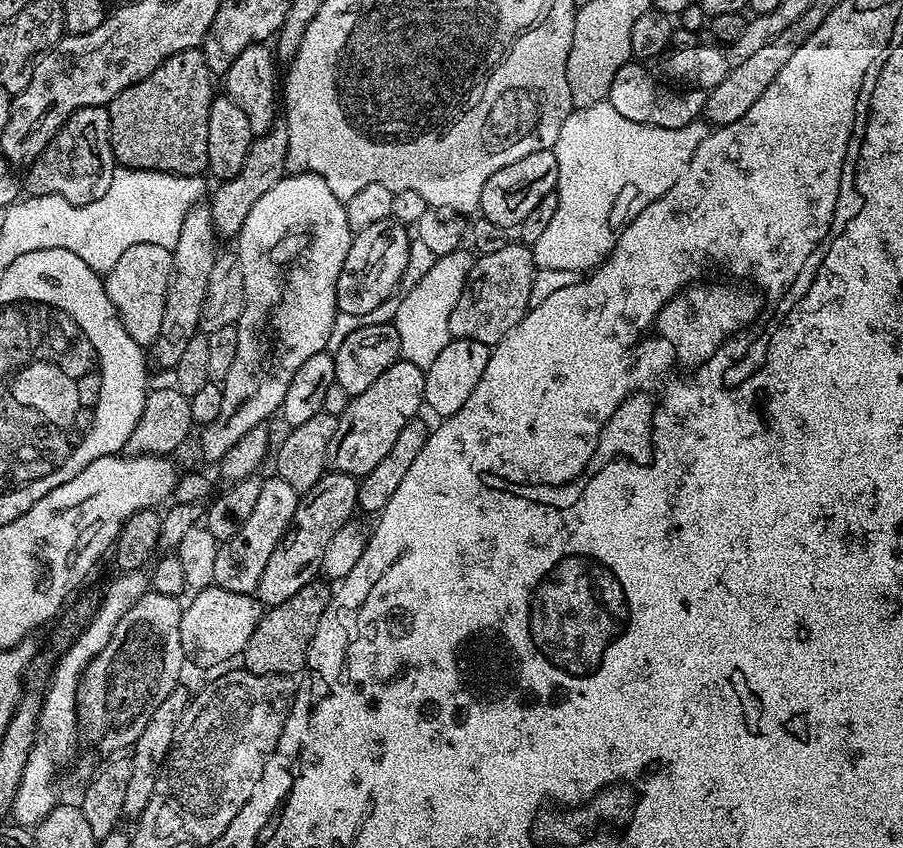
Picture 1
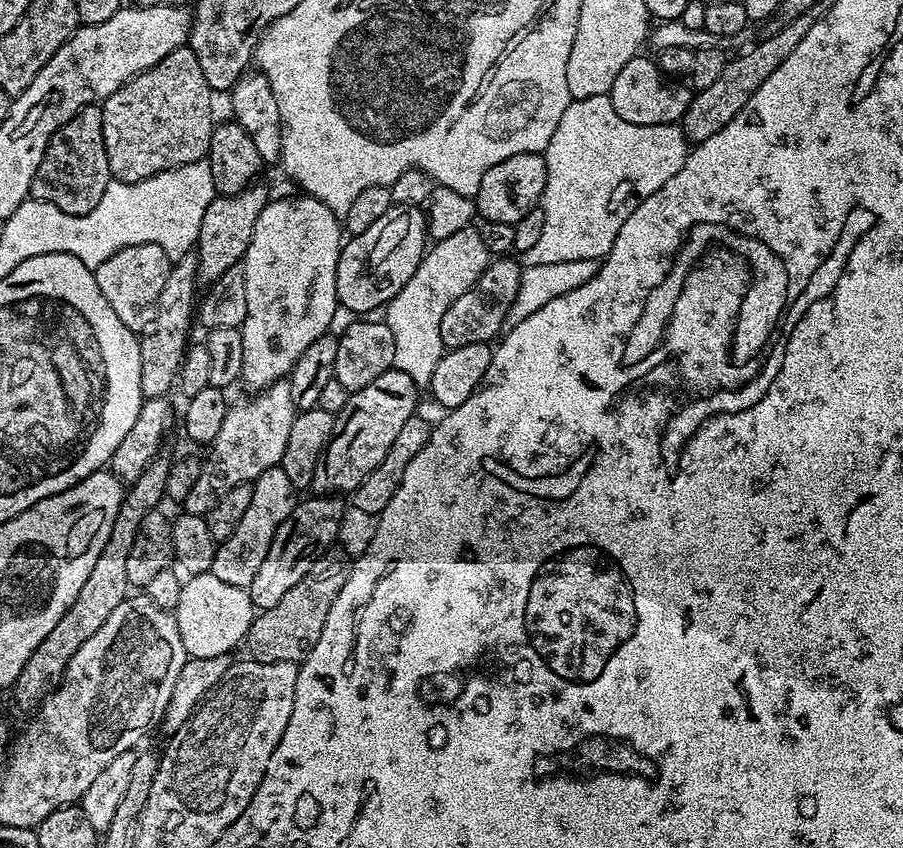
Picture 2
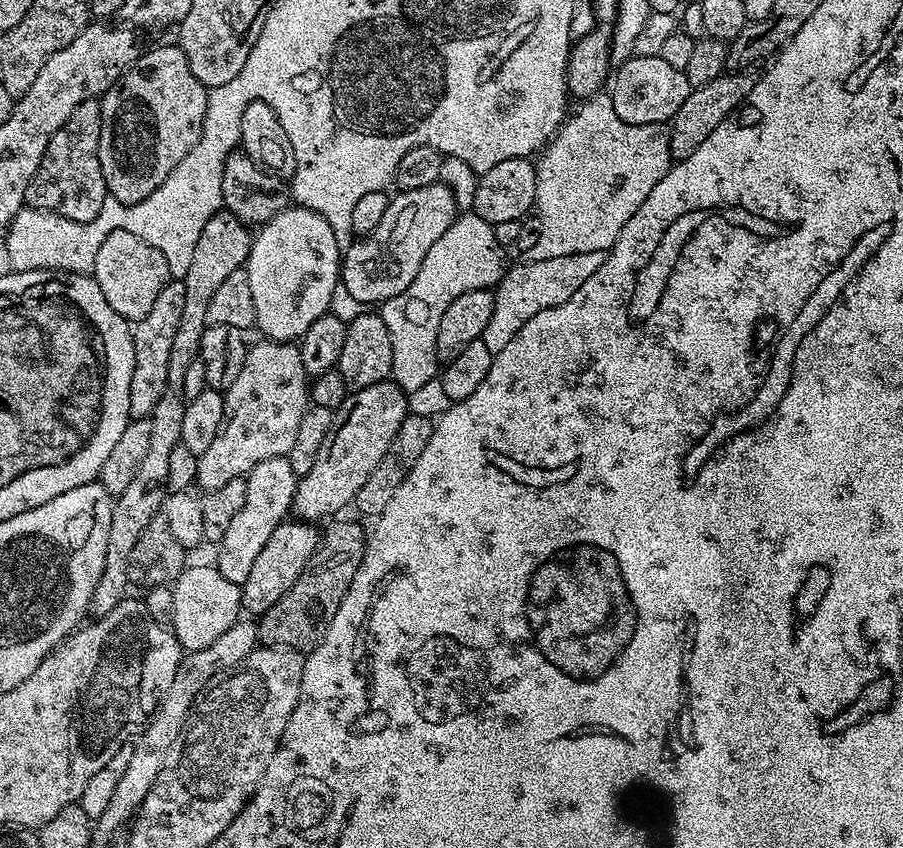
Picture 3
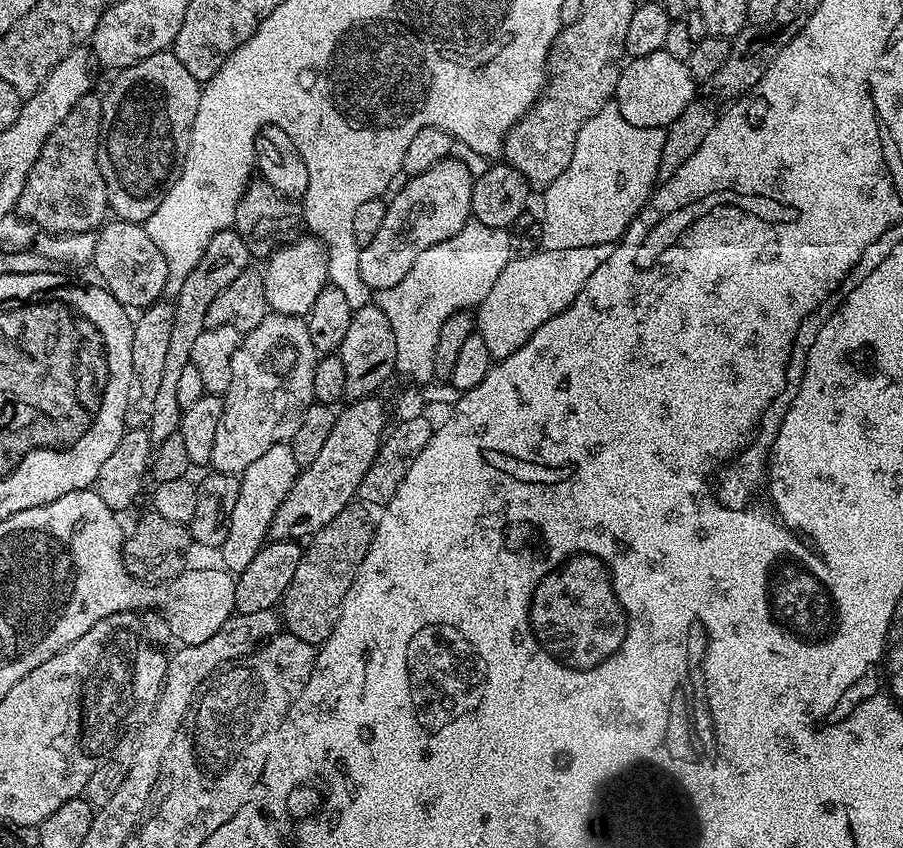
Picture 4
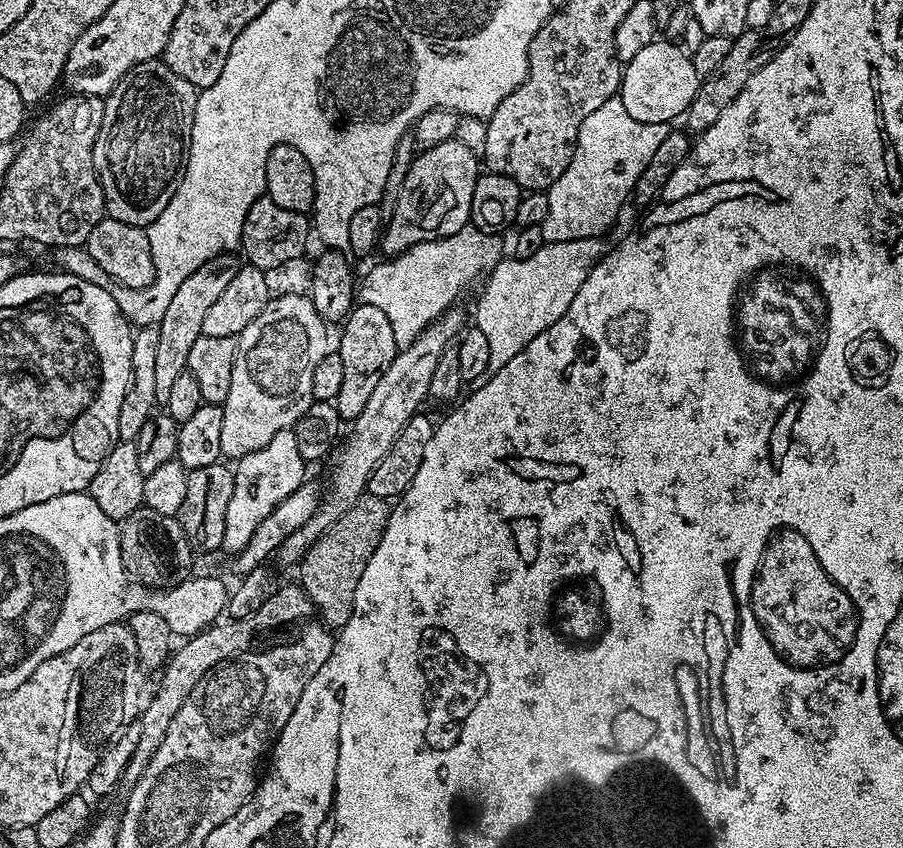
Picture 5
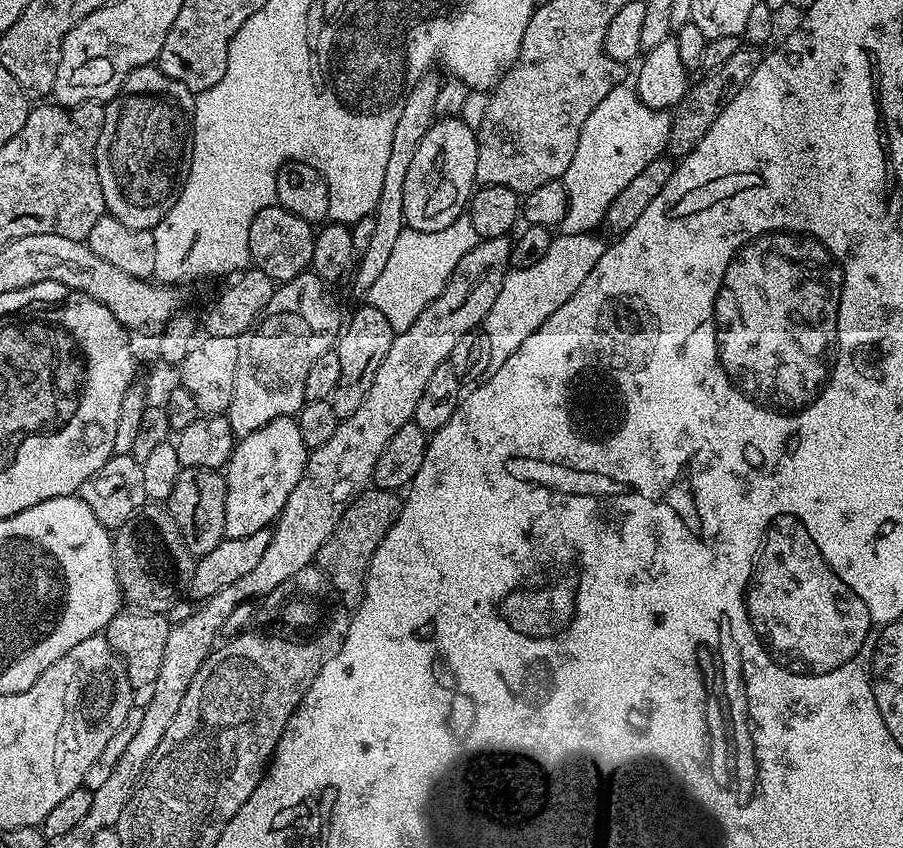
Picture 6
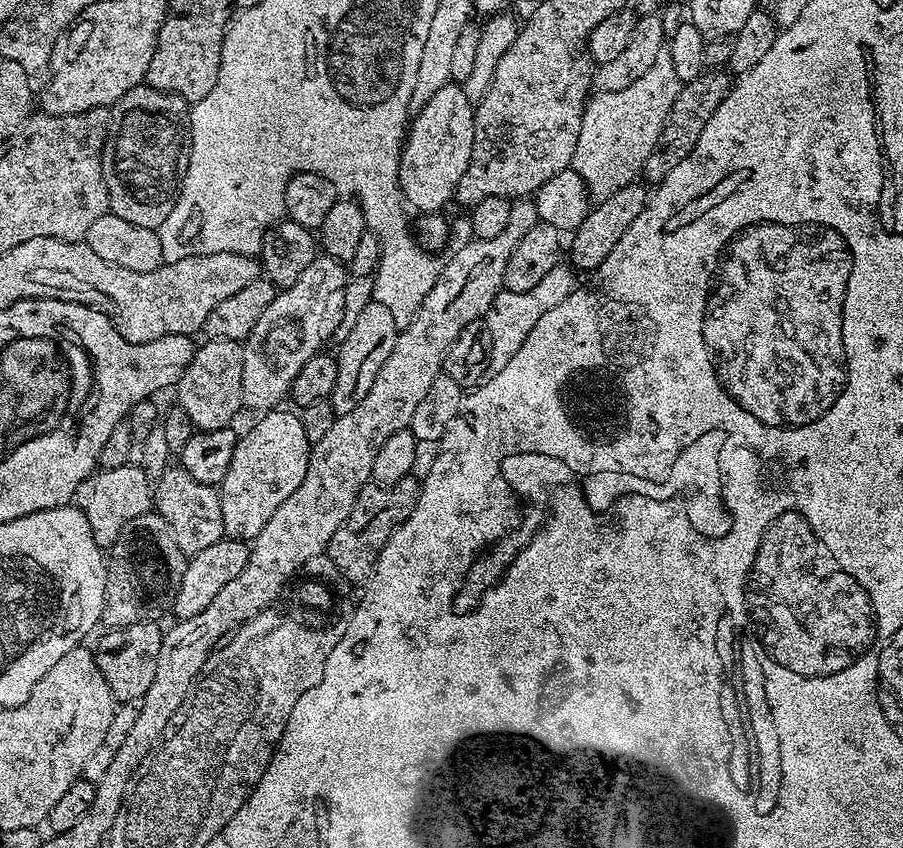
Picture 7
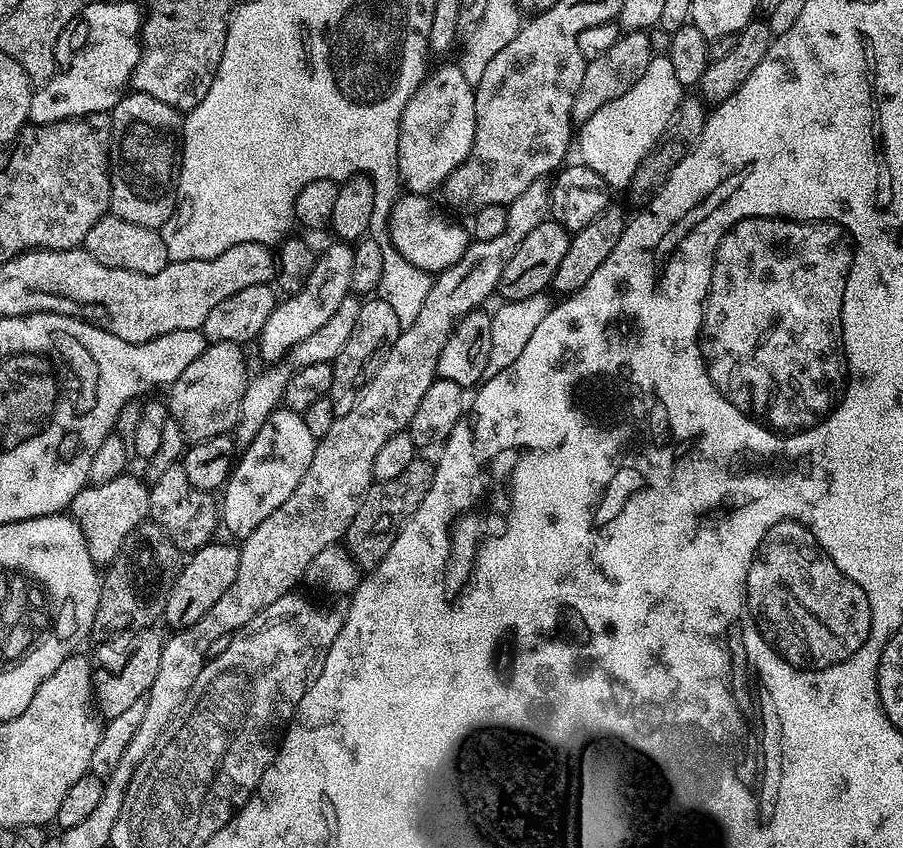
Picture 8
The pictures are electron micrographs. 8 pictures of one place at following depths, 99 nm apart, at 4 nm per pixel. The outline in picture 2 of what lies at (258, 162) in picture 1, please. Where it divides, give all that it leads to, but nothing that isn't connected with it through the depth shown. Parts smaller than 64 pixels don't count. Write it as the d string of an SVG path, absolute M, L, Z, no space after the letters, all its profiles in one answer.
M253 182L246 190L238 194L221 196L217 194L206 206L206 214L202 218L202 230L196 239L194 255L196 257L196 279L201 285L212 284L226 270L237 267L243 261L246 250L250 246L250 238L254 234L254 226L258 222L258 214L268 204L270 193L261 182Z

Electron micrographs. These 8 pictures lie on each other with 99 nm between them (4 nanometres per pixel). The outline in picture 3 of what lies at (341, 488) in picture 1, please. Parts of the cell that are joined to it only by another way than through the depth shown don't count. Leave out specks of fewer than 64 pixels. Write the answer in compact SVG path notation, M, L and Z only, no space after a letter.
M289 518L270 534L266 546L262 546L258 558L254 558L254 567L250 569L250 575L246 582L240 585L240 607L249 617L259 618L264 615L294 582L298 582L298 574L306 570L314 550L320 545L321 533L316 532L317 525L312 522L305 522L295 518Z

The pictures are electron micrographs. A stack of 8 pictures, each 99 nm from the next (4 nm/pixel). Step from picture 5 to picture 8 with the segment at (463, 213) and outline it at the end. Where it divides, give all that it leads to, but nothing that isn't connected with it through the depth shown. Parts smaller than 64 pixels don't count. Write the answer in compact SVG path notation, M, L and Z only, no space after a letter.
M459 63L444 64L427 73L424 81L414 90L410 102L402 110L400 119L400 133L398 134L398 158L394 161L398 169L398 176L403 187L409 193L432 194L439 189L452 171L470 154L470 146L474 142L474 126L476 113L474 112L474 88L466 80Z

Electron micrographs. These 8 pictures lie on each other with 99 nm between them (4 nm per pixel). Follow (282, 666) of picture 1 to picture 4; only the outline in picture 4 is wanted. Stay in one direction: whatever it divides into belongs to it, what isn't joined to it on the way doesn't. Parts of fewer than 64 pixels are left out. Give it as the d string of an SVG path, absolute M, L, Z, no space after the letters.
M353 502L334 518L334 522L326 522L322 530L307 541L301 551L298 570L294 570L294 578L284 591L282 601L282 624L291 635L302 638L302 642L319 646L334 630L340 617L342 602L366 558L366 550L370 550L374 531L373 517L368 517L369 509L359 502Z

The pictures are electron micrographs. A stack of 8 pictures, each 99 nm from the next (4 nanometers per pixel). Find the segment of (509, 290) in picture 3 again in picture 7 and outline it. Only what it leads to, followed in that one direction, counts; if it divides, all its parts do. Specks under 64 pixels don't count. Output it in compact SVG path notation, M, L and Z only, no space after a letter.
M558 266L550 270L550 274L546 274L546 278L542 278L542 282L538 282L531 290L521 292L501 290L496 295L486 317L492 343L492 352L488 355L488 367L492 372L502 370L502 366L506 366L506 362L510 362L514 354L518 354L522 342L526 342L526 334L534 330L538 318L554 310L554 306L561 304L571 294L573 288L577 287L578 280L575 275L577 276L577 273L571 267Z

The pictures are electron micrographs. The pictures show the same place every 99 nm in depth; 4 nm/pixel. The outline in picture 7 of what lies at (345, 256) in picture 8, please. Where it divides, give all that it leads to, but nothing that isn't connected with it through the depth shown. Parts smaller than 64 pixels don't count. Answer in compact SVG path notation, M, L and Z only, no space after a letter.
M320 254L302 270L302 278L298 278L294 286L277 291L274 302L266 306L262 318L258 318L258 326L254 326L242 344L245 409L275 409L279 405L276 403L291 393L294 374L302 370L306 358L321 351L324 343L336 336L336 328L342 322L349 279L349 269L341 261Z

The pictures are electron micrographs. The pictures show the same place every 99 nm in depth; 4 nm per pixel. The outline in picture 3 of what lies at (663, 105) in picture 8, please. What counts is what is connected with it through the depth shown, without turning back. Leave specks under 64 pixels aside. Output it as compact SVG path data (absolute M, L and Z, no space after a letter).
M608 94L587 97L581 104L536 164L534 216L540 219L540 233L532 249L522 253L527 262L590 254L590 250L607 253L622 226L634 218L634 210L650 198L650 190L674 163L665 125L622 122Z

